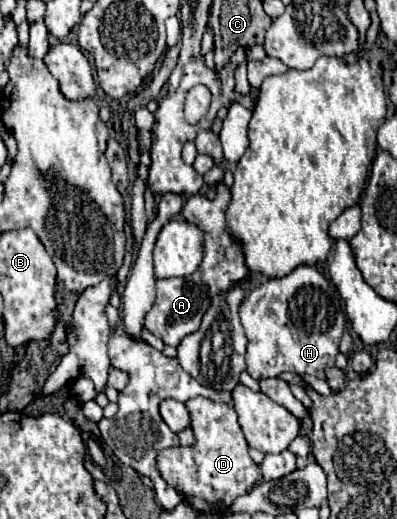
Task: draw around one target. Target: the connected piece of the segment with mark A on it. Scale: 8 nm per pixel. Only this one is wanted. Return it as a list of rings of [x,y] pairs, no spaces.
[[[225,184],[217,186],[215,200],[207,200],[205,196],[191,196],[183,206],[183,218],[195,226],[199,226],[205,232],[205,256],[199,268],[191,276],[183,278],[161,278],[157,280],[157,298],[153,308],[145,316],[145,328],[159,336],[169,346],[179,346],[179,342],[187,336],[199,330],[201,316],[209,308],[211,296],[225,292],[231,288],[231,284],[243,282],[249,278],[249,270],[243,262],[243,252],[237,242],[231,240],[227,232],[225,222],[225,210],[231,200],[231,192]]]

